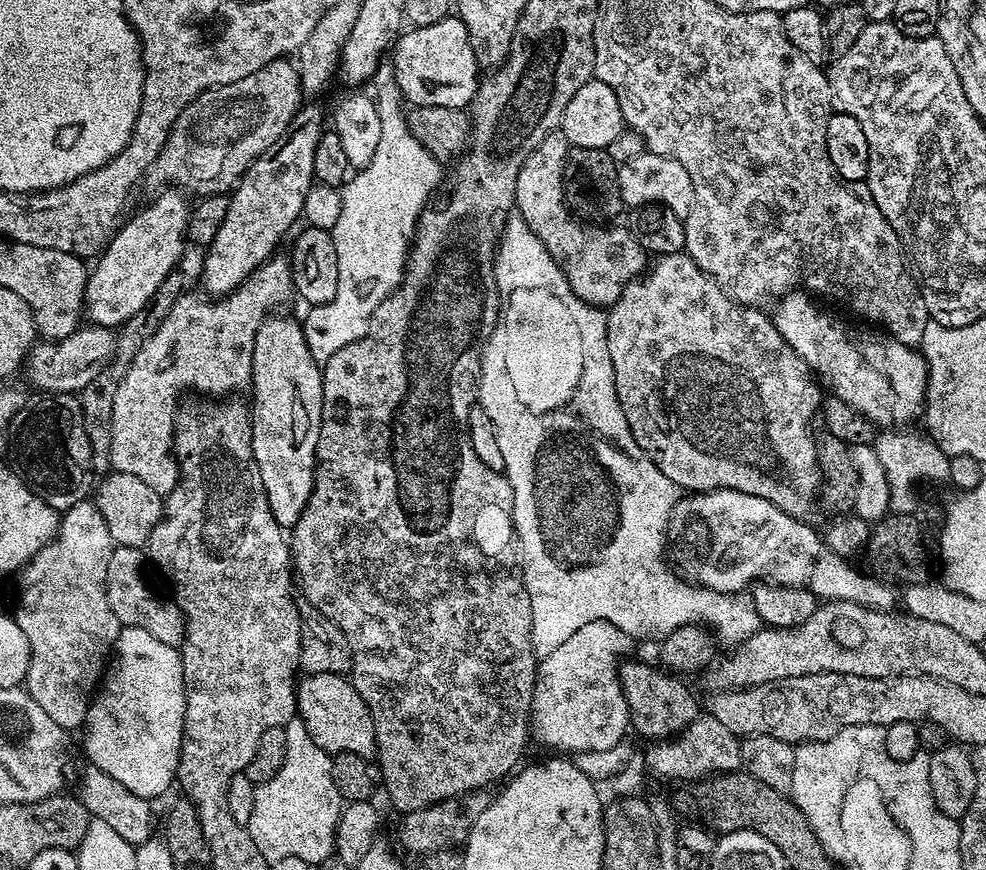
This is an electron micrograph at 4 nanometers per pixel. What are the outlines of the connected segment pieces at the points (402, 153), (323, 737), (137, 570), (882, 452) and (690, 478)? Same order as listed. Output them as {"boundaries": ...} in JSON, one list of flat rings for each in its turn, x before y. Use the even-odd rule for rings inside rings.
{"boundaries":[[[380,63,370,84,371,87,376,87,374,99,382,118,382,138,370,166,359,169,343,185,340,193,342,214,338,214,338,222,330,229,334,238,334,250,338,250,338,290,329,304,311,305,307,309,308,317,303,317,302,320,306,344,310,346,310,354,318,362,329,360,334,354,338,354,342,346,350,346,350,342,361,340,366,334,374,310,378,310,380,303,404,281,404,265,408,262,412,237,416,235,416,223,425,204,442,184,441,161,435,160,430,150,426,150,426,146,422,146,422,142,418,142,418,138,410,134,406,104,396,84,396,72,391,63]],[[314,673,305,675,296,685,296,711,298,719,310,730,310,738,322,751,329,754,349,752,365,758,376,755,376,735,374,734,374,718,370,718,370,710,366,702,362,702,362,694,354,690,351,679,338,673]],[[134,546,113,547,110,554,110,566,106,569,104,589,110,602,110,610,114,610,114,618,126,628,141,628,146,634,154,634,158,642,166,642,166,646,179,649,184,643,184,618,175,599,163,596,152,585,152,576,148,573,150,560,144,548]],[[911,427,888,428,873,439,875,454,881,459,881,465,885,467,886,480,891,488,890,510,894,514,906,513,915,515,919,509,916,496,912,490,912,484,920,480,940,480,949,479,950,457,933,442,932,437,925,431,910,430]],[[677,254,677,255,674,255,674,256,661,256,661,257,659,257,659,259,657,259,657,260,656,260,656,261,655,261,655,263,653,263,653,264,652,264,652,265,651,265,651,267,649,267,649,268,648,268,648,269,647,269,647,271,645,271,645,272,644,272,644,273,643,273,643,275,641,275,641,276,640,276,640,277,639,277,639,278,637,278,637,279,635,279,635,280,632,280,632,281,631,281,631,282,630,282,630,283,628,283,628,285,627,285,627,286,626,286,626,287,624,287,624,289,623,289,623,290,622,290,622,294,621,294,621,295,620,295,620,296,619,296,619,297,618,297,618,299,616,299,616,301,614,301,614,302,613,302,613,304,612,304,612,307,611,307,611,308,609,308,609,309,607,309,607,312,606,312,606,315,607,315,607,318,608,318,608,345,609,345,609,346,610,346,610,362,614,362,614,386,615,386,615,387,616,387,616,393,617,393,617,394,618,394,618,402,619,402,619,403,620,403,620,405,621,405,621,406,622,406,622,414,626,414,626,422,627,422,627,423,628,423,628,424,629,424,629,426,630,426,630,427,632,427,632,433,633,433,633,434,634,434,634,442,638,442,638,446,639,446,639,447,640,447,640,448,641,448,641,449,642,449,642,450,643,450,643,452,644,452,644,453,646,453,646,455,647,455,647,456,648,456,648,457,650,457,650,458,651,458,651,459,652,459,652,460,653,460,653,462,654,462,654,463,656,463,656,465,657,465,657,466,658,466,658,470,662,470,662,474,666,474,666,478,670,478,670,480,671,480,671,481,672,481,672,482,674,482,674,483,675,483,675,484,676,484,676,485,678,485,678,487,679,487,679,488,680,488,680,489,681,489,681,490,695,490,695,491,696,491,696,492,713,492,713,491,714,491,714,489,715,489,715,488,729,488,729,489,730,489,730,490,738,490,738,491,739,491,739,492,745,492,745,493,746,493,746,494,754,494,754,495,755,495,755,496,757,496,757,497,758,497,758,498,766,498,766,502,774,502,774,506,778,506,778,507,779,507,779,508,780,508,780,509,782,509,782,511,784,511,784,512,785,512,785,513,786,513,786,514,790,514,790,515,791,515,791,516,792,516,792,517,794,517,794,519,796,519,796,520,803,520,803,521,805,521,805,522,808,522,808,521,811,521,811,520,812,520,812,519,813,519,813,518,812,518,812,517,811,517,811,516,812,516,812,515,814,515,814,514,815,514,815,512,816,512,816,504,817,504,817,508,818,508,818,501,819,501,819,500,820,500,820,499,821,499,821,496,822,496,822,477,821,477,821,475,820,475,820,463,819,463,819,462,818,462,818,458,817,458,817,457,816,457,816,442,815,442,815,439,814,439,814,423,813,423,813,424,812,424,812,419,814,419,814,418,815,418,815,416,816,416,816,419,817,419,817,416,818,416,818,413,819,413,819,412,820,412,820,411,821,411,821,408,822,408,822,388,821,388,821,385,820,385,820,384,819,384,819,383,818,383,818,380,817,380,817,377,816,377,816,376,815,376,815,375,814,375,814,374,813,374,813,373,812,373,812,372,811,372,811,370,809,370,809,368,808,368,808,367,807,367,807,366,806,366,806,362,805,362,805,361,804,361,804,359,802,359,802,357,801,357,801,356,799,356,799,355,798,355,798,354,794,354,794,350,793,350,793,349,792,349,792,347,790,347,790,345,788,345,788,344,787,344,787,342,785,342,785,341,784,341,784,339,783,339,783,338,782,338,782,334,778,334,778,330,777,330,777,329,776,329,776,322,775,322,775,319,773,319,773,317,772,317,772,316,771,316,771,315,769,315,769,313,768,313,768,316,767,316,767,314,766,314,766,313,764,313,764,312,760,312,760,311,764,311,764,310,761,310,761,309,760,309,760,308,759,308,759,307,756,307,756,306,749,306,749,305,746,305,746,304,740,304,740,303,739,303,739,302,738,302,738,301,737,301,737,300,731,300,731,298,729,298,729,297,728,297,728,295,727,295,727,294,726,294,726,293,725,293,725,292,723,292,723,290,721,290,721,289,720,289,720,287,719,287,719,286,718,286,718,285,716,285,716,282,715,282,715,280,713,280,713,279,712,279,712,277,710,277,710,276,707,276,707,274,705,274,705,272,704,272,704,271,703,271,703,270,702,270,702,269,700,269,700,268,699,268,699,266,697,266,697,264,695,264,695,262,693,262,693,261,692,261,692,260,691,260,691,259,690,259,690,257,688,257,688,256,687,256,687,254]]]}

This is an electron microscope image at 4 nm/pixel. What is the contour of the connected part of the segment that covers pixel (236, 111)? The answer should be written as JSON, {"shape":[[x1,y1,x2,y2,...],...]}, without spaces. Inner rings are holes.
{"shape":[[288,58,274,60,262,66,260,70,254,70,254,74,238,78,238,82,223,84,198,94,198,98,194,98,194,102,185,106,182,114,178,114,178,118,173,122,162,150,148,169,147,183,152,183,156,190,167,186,185,194,193,192,193,197,196,198,231,193,244,177,245,170,291,129,292,120,301,104,300,79,295,63]]}

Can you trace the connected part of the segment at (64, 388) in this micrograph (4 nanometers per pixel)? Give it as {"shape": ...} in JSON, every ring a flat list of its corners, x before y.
{"shape":[[81,326,61,340,33,343,26,357,26,372,28,368,28,380,40,392,79,394,87,384,96,382,100,371,109,367,115,354,116,332,113,329]]}

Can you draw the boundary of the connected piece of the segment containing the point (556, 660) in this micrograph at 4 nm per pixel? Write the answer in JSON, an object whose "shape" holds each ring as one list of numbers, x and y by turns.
{"shape":[[595,620,570,634,570,638,566,638,566,642,558,646,558,650,550,650,550,654,539,661,532,691,530,728,535,737,537,734,544,743,570,750,572,754,610,750,621,744,627,737,624,735,630,732,630,721,626,698,620,685,620,666,631,653,628,651,631,650,632,644,633,637,621,628,608,620]]}

